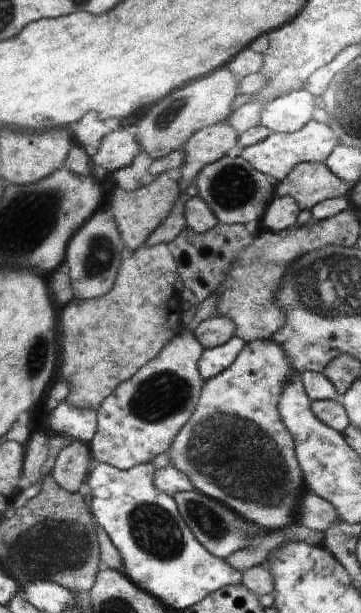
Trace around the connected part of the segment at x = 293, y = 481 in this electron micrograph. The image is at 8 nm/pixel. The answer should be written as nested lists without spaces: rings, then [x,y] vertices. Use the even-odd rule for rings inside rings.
[[[275,340],[246,342],[231,367],[203,383],[198,407],[168,451],[170,464],[190,477],[197,491],[227,505],[247,521],[271,530],[297,524],[293,520],[293,510],[299,500],[303,470],[299,468],[297,448],[293,448],[293,436],[279,413],[279,398],[293,372],[296,368],[286,350]]]

